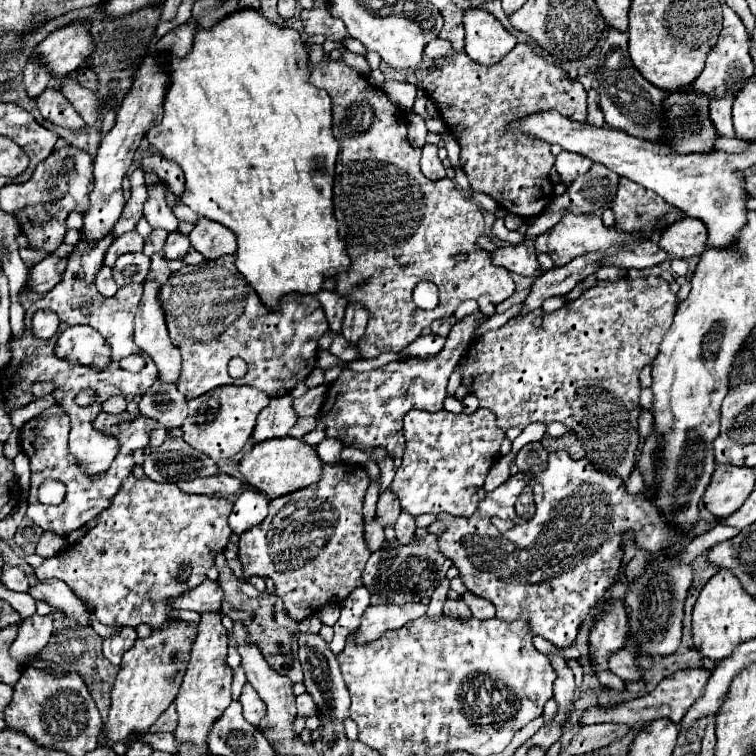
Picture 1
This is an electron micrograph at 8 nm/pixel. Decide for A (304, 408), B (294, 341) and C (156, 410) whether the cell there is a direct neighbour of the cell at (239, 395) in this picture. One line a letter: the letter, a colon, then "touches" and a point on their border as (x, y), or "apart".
A: apart
B: touches (235, 385)
C: touches (187, 413)

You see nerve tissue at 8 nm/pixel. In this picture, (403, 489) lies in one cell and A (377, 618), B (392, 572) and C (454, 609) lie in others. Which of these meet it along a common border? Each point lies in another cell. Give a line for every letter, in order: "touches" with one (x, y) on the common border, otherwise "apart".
A: apart
B: apart
C: apart

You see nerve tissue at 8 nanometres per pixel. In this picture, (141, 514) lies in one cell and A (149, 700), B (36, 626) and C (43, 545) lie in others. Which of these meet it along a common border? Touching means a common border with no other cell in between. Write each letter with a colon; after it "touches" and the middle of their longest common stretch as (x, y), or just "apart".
A: touches (165, 626)
B: apart
C: touches (58, 553)

